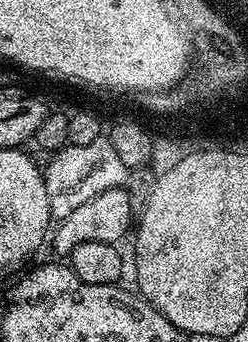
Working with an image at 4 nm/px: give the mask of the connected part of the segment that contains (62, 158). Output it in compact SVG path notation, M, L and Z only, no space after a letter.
M102 139L95 143L87 143L83 147L68 144L63 149L57 150L48 158L49 166L44 166L45 186L47 187L47 203L49 204L49 216L60 219L71 215L87 199L95 199L103 191L120 189L131 177L130 170L126 169L123 159L115 155L115 147L111 147L108 139Z

